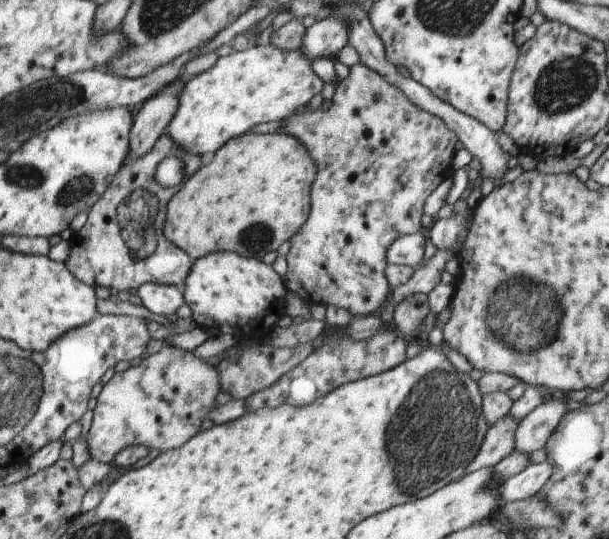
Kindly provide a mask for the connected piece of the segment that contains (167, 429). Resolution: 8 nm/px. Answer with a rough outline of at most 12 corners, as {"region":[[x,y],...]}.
{"region":[[170,346],[105,379],[85,437],[112,464],[178,449],[221,392],[216,367]]}

